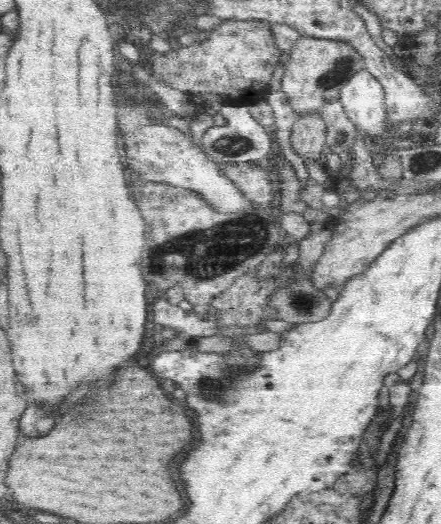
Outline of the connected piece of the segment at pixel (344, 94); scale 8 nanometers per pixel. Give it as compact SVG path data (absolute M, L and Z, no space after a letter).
M367 70L354 74L341 86L339 101L349 121L372 138L391 132L395 126L387 119L384 88Z

